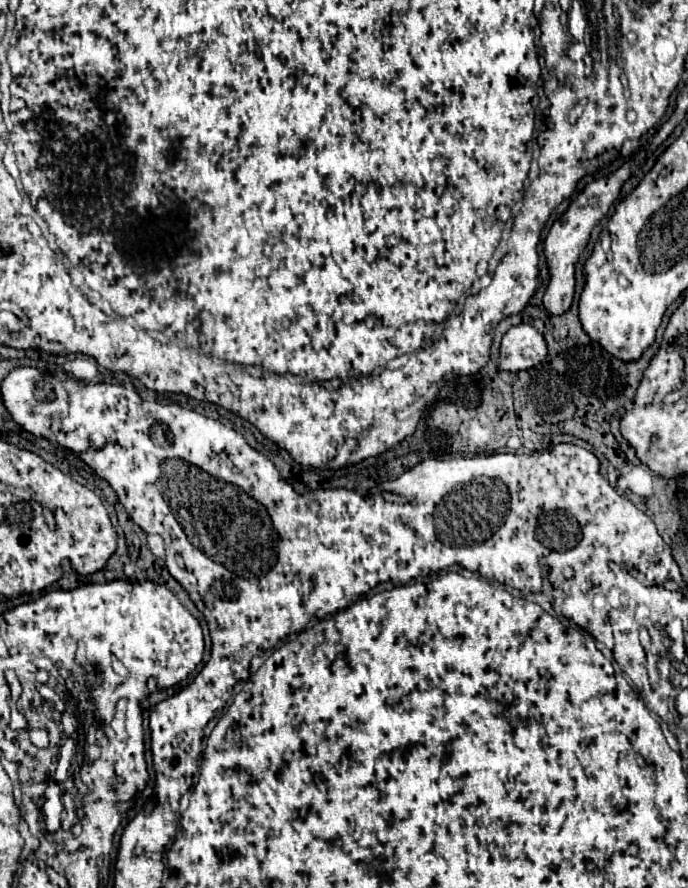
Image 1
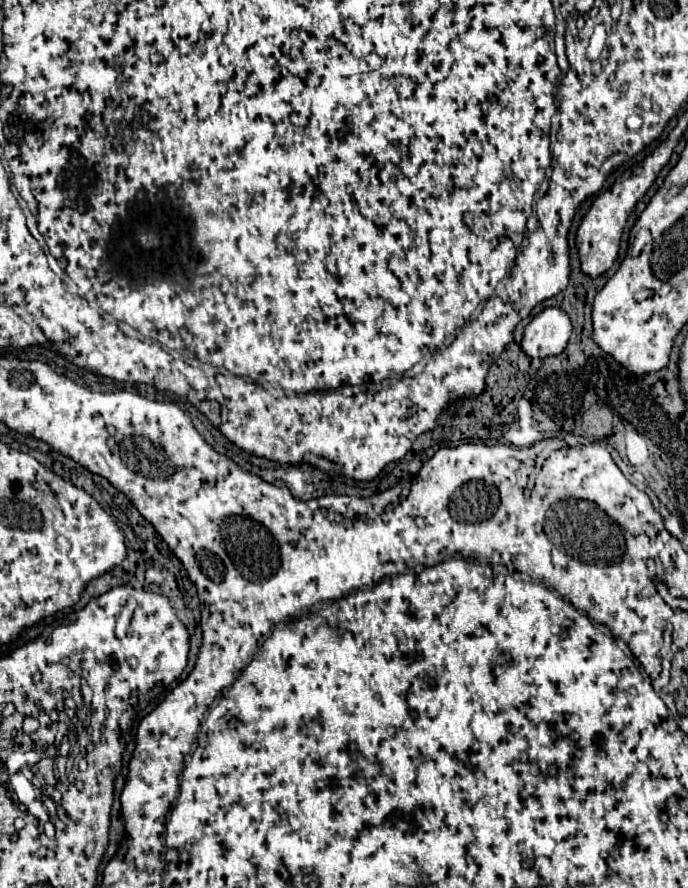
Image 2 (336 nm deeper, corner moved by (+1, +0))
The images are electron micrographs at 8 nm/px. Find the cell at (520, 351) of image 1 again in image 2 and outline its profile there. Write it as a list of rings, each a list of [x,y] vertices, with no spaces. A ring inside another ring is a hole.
[[[549,307],[535,315],[531,323],[525,327],[525,335],[521,347],[525,355],[533,359],[545,359],[551,355],[559,355],[571,335],[571,321],[559,309]]]

